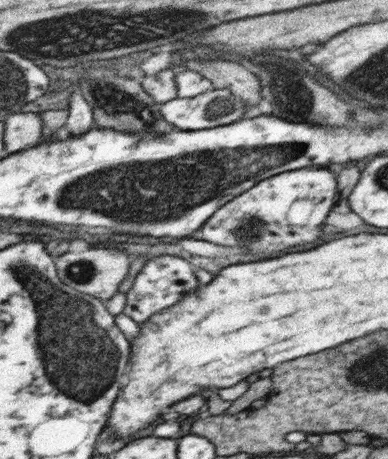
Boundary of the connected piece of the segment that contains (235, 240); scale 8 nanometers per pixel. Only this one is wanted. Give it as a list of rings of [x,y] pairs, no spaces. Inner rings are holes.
[[[300,168],[292,172],[282,172],[280,176],[270,176],[268,180],[262,180],[248,192],[236,196],[228,204],[224,204],[220,210],[216,210],[202,226],[202,240],[216,242],[220,246],[242,246],[254,252],[272,254],[290,246],[302,246],[308,242],[314,242],[322,234],[322,226],[326,216],[330,214],[332,206],[336,204],[336,178],[330,170],[312,170],[312,168]]]

